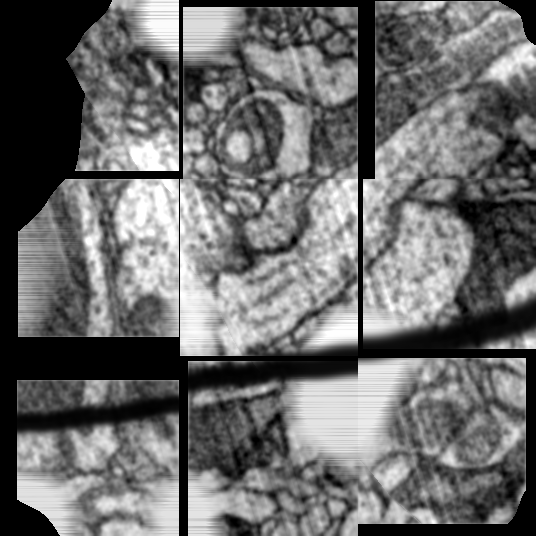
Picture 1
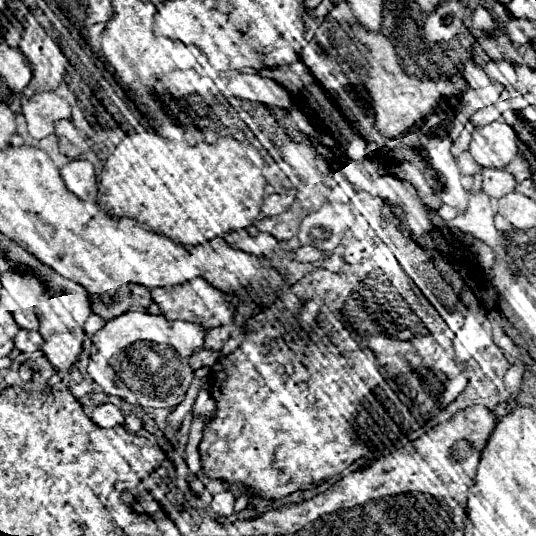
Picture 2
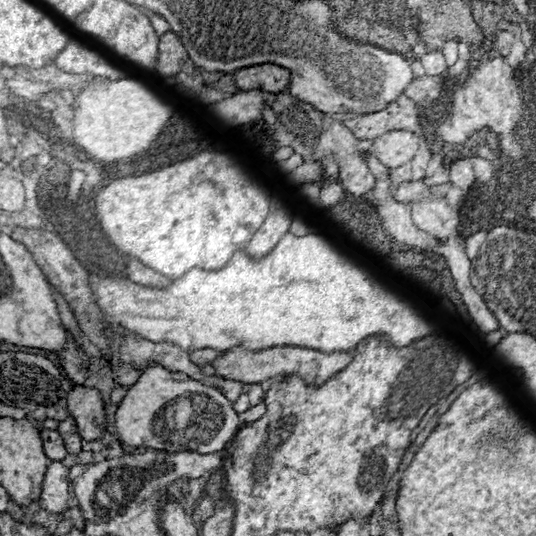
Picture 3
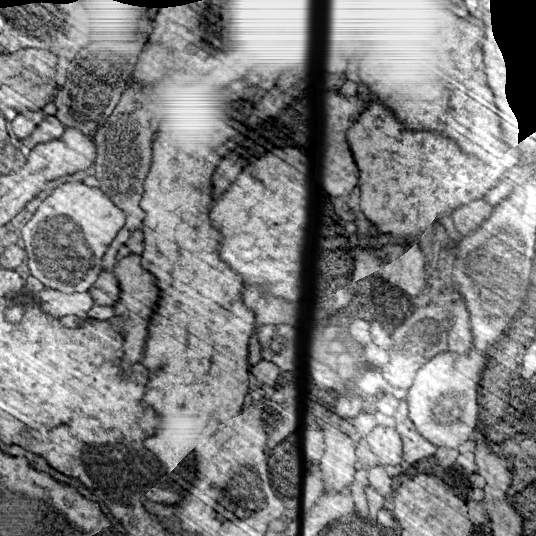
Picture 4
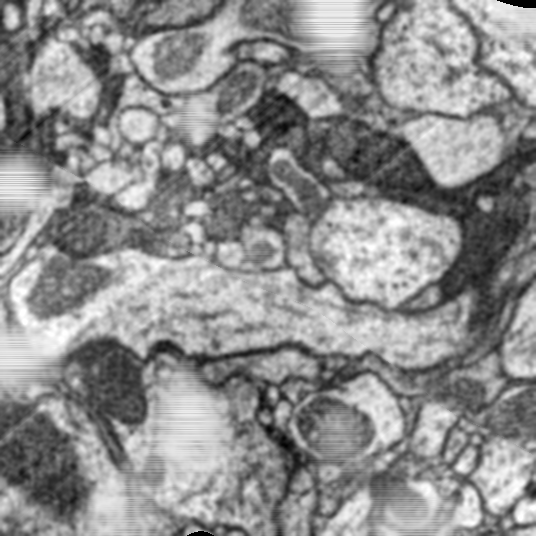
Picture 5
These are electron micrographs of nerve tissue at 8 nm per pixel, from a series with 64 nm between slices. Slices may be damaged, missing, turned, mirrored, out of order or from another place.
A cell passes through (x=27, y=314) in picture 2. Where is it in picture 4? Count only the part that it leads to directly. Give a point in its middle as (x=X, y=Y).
(x=50, y=128)

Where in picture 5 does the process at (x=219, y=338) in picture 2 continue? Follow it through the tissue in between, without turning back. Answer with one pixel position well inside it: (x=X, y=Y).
(x=293, y=389)

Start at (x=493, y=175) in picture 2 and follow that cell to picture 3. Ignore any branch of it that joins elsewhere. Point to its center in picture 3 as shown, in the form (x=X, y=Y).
(x=396, y=148)

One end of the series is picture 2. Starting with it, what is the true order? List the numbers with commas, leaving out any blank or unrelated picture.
2, 1, 4, 5, 3

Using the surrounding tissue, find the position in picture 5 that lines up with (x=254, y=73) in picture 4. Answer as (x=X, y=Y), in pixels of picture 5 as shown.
(x=535, y=268)

